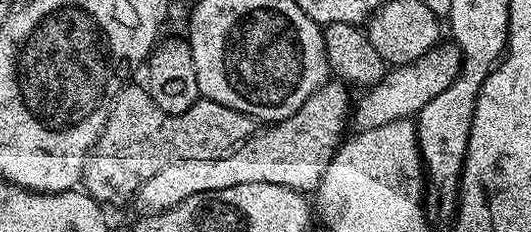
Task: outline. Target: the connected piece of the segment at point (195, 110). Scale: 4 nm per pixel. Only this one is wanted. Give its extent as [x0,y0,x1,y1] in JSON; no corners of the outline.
[81,84,255,206]

